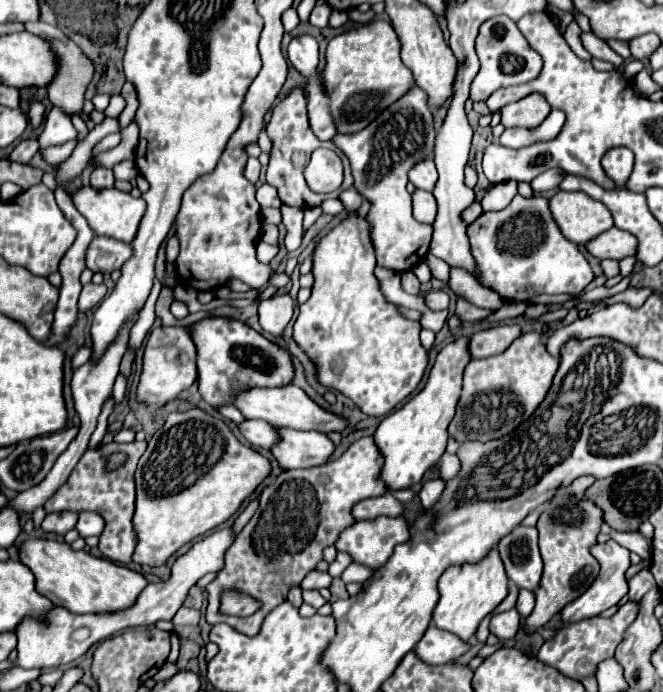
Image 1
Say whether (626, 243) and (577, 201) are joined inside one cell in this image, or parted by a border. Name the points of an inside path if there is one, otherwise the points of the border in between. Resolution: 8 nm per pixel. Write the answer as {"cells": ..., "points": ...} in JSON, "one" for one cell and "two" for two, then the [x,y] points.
{"cells":"two","points":[[583,247],[590,240],[594,240],[600,234],[606,233],[610,228],[614,227]]}

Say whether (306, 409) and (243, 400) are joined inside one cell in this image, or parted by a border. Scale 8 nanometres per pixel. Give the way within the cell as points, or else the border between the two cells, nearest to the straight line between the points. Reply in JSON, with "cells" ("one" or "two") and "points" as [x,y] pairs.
{"cells":"one","points":[[274,402]]}

